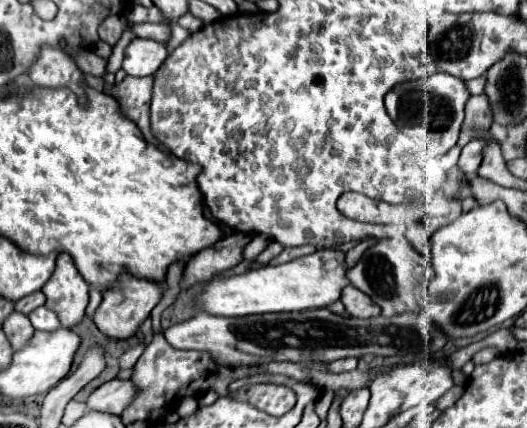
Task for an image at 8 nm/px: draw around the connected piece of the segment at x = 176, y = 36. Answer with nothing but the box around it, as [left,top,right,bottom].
[166,23,190,54]

